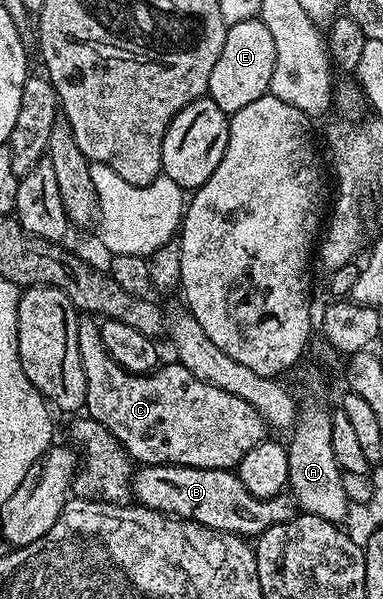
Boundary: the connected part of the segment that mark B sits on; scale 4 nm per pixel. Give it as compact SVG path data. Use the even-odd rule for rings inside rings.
M180 464L143 466L134 473L131 490L134 499L153 514L190 520L212 533L230 534L235 538L258 538L273 526L290 525L290 520L297 516L294 496L280 494L268 500L257 498L245 490L234 471L225 468L190 468Z

